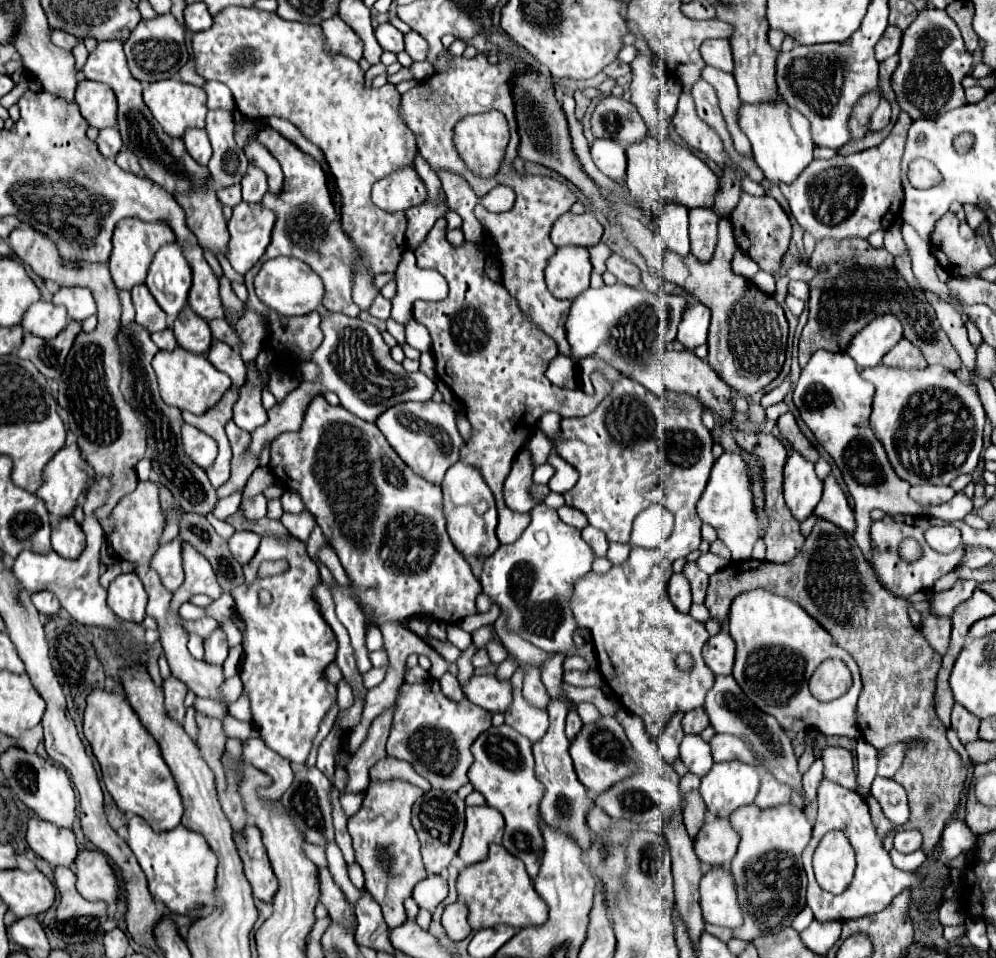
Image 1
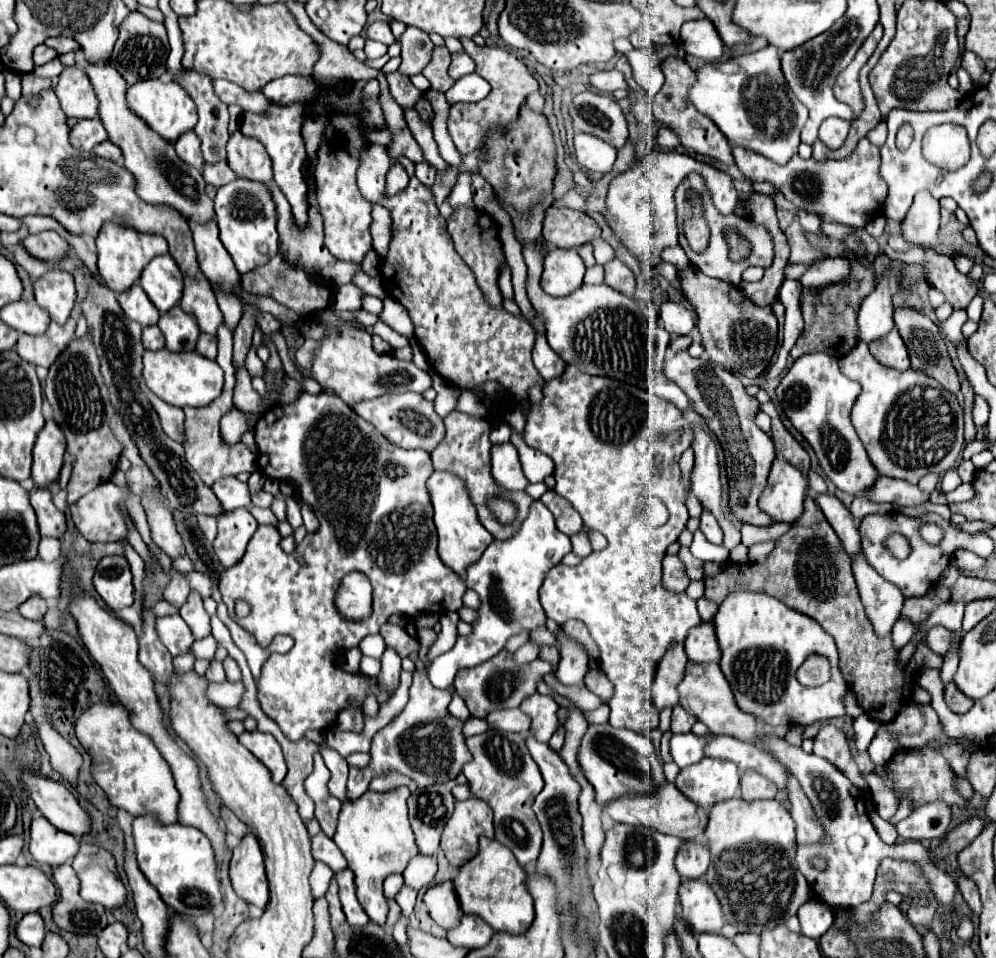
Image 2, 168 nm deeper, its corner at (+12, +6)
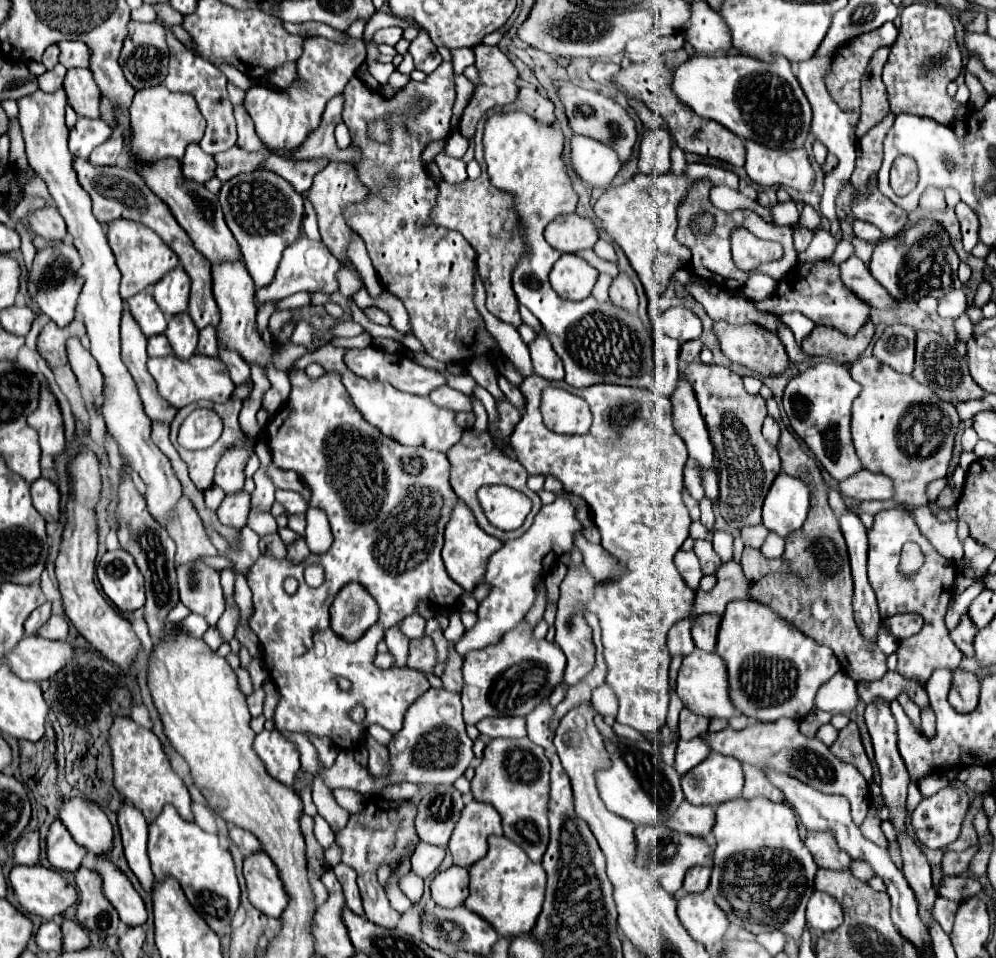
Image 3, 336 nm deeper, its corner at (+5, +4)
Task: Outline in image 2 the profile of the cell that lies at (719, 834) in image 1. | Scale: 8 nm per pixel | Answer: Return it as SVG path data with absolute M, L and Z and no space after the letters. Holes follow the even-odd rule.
M684 842L676 856L676 870L682 878L702 878L710 866L710 848L702 842Z

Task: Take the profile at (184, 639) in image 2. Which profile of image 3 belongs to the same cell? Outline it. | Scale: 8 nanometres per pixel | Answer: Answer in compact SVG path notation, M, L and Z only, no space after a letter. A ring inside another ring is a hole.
M189 614L189 616L181 622L181 628L183 628L187 634L191 634L191 636L201 638L209 626L207 626L207 620L205 620L203 616L199 616L199 614Z

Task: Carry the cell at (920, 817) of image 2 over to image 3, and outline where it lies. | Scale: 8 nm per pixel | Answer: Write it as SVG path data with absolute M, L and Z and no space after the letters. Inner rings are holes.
M955 784L923 798L911 816L917 840L927 848L947 848L955 838L959 838L967 810L969 796Z

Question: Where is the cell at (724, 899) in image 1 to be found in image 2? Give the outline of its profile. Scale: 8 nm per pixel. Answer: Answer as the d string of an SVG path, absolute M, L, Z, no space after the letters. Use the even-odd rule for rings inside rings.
M704 878L684 880L678 890L680 900L680 916L690 924L692 932L720 932L726 924L722 906L712 888Z

